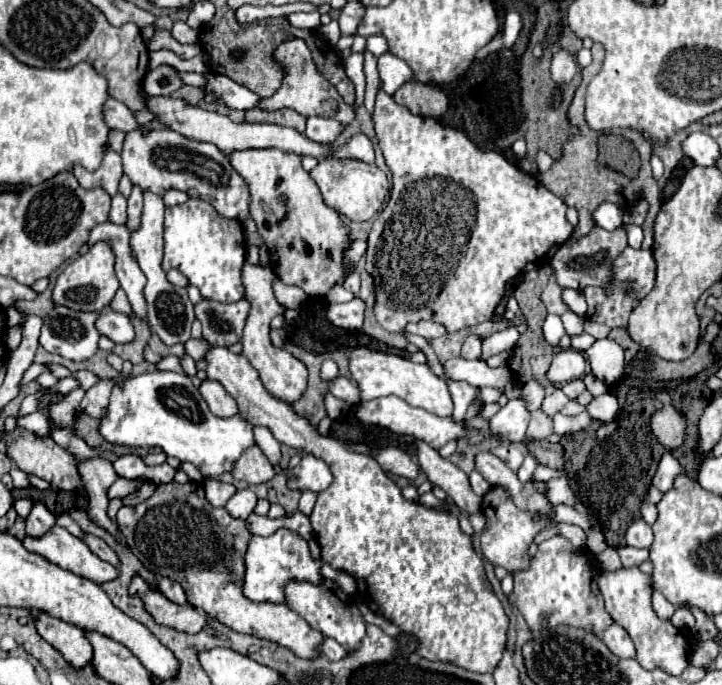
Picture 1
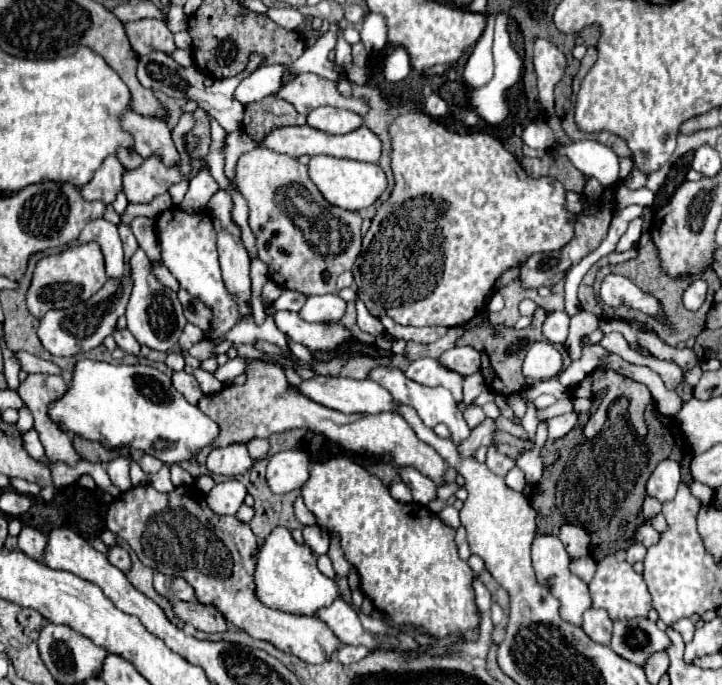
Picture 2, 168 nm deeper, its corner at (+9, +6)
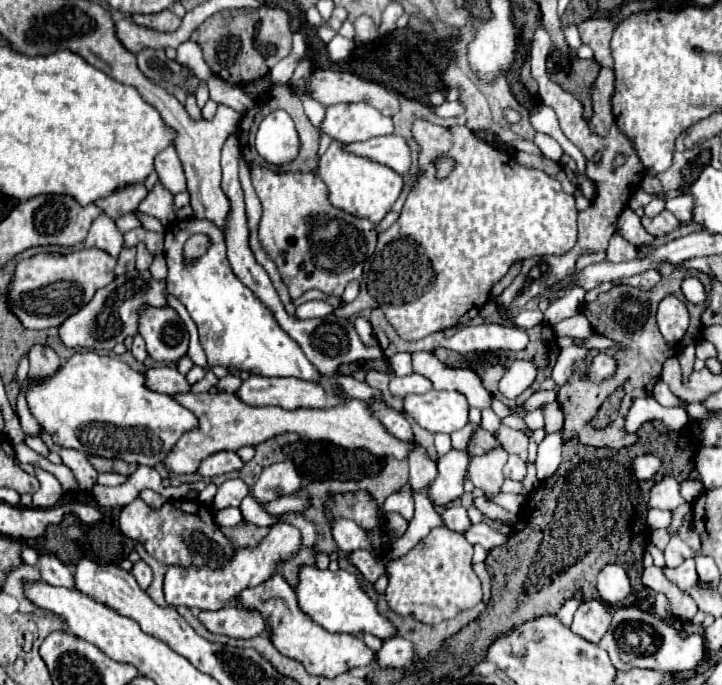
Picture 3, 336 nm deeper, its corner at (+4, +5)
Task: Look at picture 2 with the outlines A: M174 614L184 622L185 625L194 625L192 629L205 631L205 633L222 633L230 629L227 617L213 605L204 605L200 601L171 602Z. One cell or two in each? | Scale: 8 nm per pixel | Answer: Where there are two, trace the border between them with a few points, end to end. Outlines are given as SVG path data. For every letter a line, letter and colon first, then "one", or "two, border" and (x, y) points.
A: one

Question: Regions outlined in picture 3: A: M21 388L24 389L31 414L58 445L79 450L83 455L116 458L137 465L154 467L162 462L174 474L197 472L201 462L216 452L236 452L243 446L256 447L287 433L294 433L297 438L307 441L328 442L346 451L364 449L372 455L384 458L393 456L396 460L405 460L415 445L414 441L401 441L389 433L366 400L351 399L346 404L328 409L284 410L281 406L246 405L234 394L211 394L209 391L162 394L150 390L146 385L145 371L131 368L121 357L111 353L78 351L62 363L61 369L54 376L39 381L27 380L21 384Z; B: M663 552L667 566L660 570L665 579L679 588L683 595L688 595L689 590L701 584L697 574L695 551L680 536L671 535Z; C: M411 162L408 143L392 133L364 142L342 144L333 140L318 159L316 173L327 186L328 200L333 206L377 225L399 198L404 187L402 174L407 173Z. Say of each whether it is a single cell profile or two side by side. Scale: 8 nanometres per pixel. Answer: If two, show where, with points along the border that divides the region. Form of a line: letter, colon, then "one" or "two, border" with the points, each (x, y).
A: two, border (174, 395), (197, 418), (197, 426), (185, 432), (176, 441), (163, 460), (164, 462)
B: two, border (694, 558), (690, 556), (674, 567), (667, 566)
C: two, border (343, 144), (346, 150), (382, 163), (401, 175)

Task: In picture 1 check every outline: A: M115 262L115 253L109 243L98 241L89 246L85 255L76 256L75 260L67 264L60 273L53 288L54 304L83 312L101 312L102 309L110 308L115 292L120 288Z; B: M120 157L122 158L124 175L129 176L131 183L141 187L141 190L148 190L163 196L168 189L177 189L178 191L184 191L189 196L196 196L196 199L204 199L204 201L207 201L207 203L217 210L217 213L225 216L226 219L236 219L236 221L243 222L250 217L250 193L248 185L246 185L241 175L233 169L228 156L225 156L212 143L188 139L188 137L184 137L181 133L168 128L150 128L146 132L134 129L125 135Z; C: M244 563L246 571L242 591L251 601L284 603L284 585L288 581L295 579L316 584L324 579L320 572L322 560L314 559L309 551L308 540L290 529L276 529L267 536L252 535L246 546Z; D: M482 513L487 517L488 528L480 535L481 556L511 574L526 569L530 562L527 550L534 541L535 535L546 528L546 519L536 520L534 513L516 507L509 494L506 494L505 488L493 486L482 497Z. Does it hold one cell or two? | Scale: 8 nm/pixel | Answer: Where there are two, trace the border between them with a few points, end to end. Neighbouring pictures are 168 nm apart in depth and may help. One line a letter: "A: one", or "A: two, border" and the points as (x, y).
A: one
B: one
C: one
D: one

